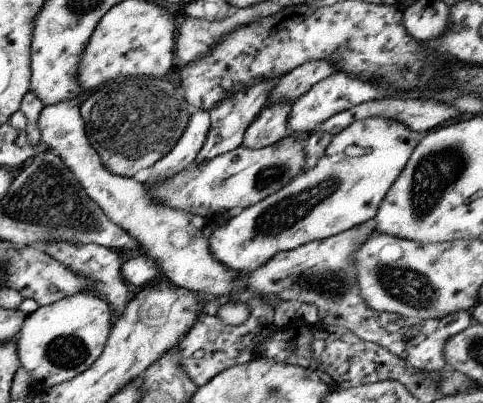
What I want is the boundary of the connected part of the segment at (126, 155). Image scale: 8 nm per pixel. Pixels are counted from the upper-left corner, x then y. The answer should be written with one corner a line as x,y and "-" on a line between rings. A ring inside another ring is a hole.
146,76
126,77
106,82
82,96
79,110
84,120
84,131
88,143
98,154
100,163
110,173
125,178
132,178
136,171
151,166
166,155
182,135
192,111
183,98
183,91
180,87
171,88
162,79

